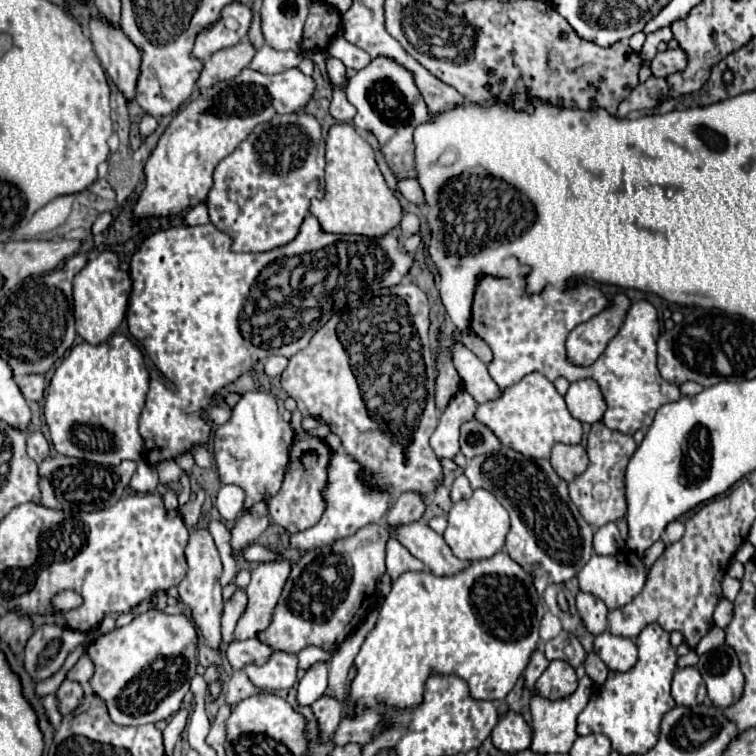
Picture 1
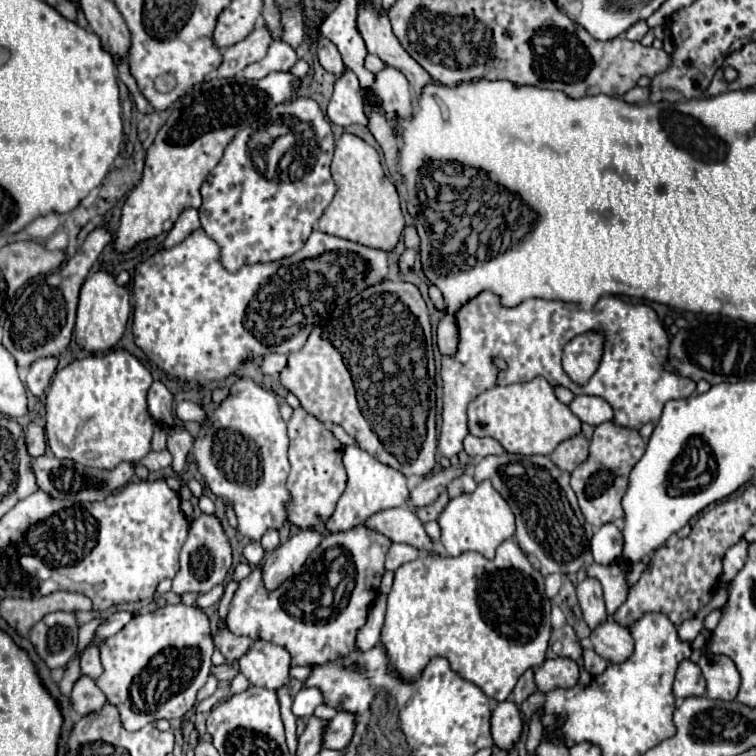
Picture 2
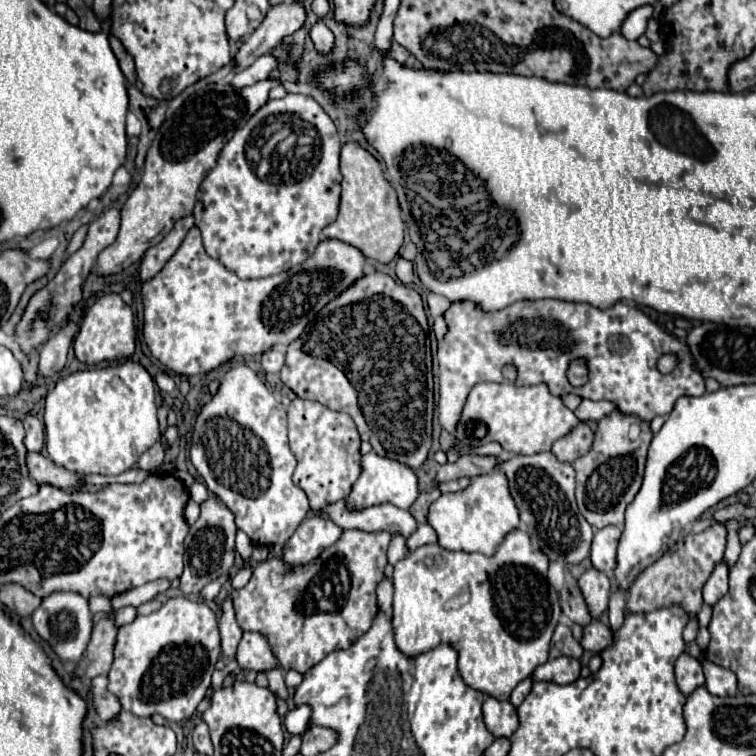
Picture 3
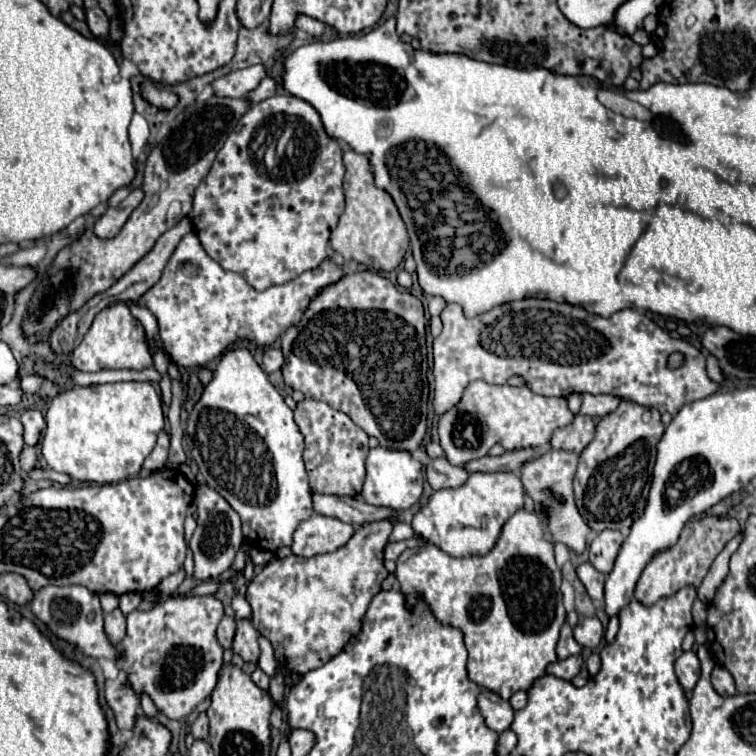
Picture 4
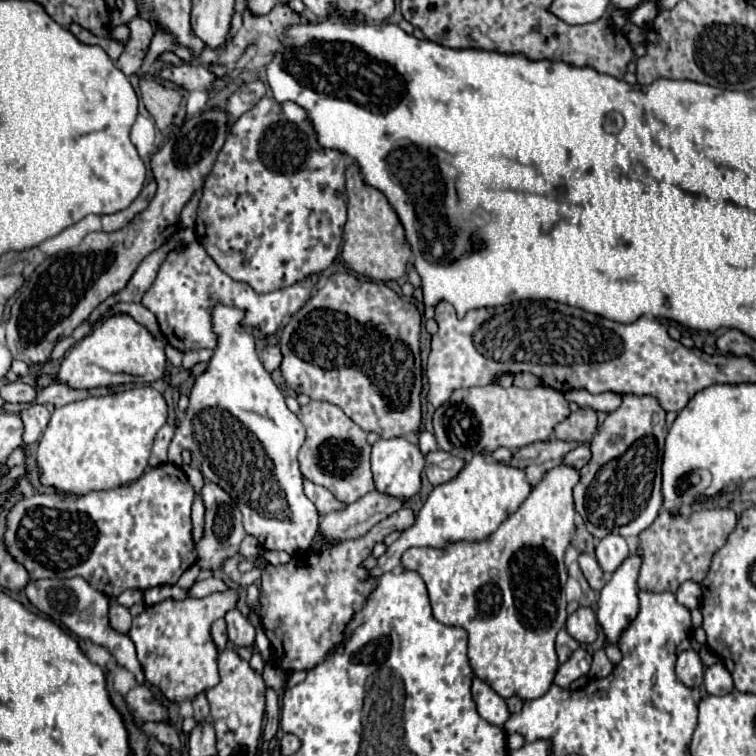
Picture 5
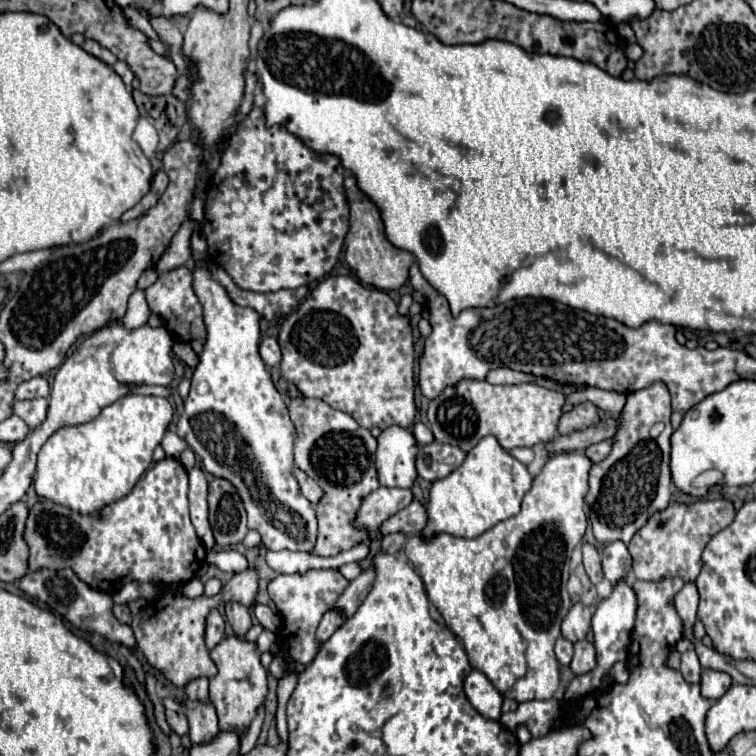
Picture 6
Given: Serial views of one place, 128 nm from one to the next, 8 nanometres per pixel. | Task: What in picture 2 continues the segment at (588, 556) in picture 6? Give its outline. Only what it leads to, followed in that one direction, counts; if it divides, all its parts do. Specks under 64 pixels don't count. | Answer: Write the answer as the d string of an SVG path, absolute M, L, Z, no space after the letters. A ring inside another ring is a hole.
M586 578L584 582L578 584L576 594L578 594L578 602L582 608L584 620L594 630L598 624L602 624L606 620L606 608L604 608L600 582L594 578Z

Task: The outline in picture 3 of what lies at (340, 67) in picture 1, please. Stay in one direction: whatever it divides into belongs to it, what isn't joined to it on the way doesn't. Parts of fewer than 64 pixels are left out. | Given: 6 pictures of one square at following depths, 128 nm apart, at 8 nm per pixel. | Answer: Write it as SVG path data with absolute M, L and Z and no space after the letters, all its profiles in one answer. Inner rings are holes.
M318 20L318 22L312 26L310 38L312 38L312 42L314 42L314 46L316 46L316 50L318 50L320 54L326 56L326 54L332 52L332 48L334 48L334 34L326 28L326 24L324 24L322 20Z

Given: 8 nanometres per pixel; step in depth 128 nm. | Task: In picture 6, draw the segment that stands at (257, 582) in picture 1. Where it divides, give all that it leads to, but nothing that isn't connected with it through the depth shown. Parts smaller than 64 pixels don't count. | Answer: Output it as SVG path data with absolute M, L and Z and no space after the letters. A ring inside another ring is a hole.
M380 486L378 490L370 492L362 506L356 512L354 518L354 528L358 530L368 530L374 532L384 520L406 508L414 500L412 490L406 488L386 488Z

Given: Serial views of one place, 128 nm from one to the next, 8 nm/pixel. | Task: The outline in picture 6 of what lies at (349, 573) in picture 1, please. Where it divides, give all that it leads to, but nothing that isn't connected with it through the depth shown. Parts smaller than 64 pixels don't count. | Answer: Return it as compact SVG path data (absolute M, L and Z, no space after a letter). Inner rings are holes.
M412 500L404 510L394 514L392 518L384 520L380 524L380 532L382 532L382 536L386 536L390 532L402 532L404 536L414 536L416 532L420 532L424 528L426 520L428 520L426 508L420 502ZM308 570L304 574L278 574L268 584L268 594L272 602L276 604L282 626L278 630L278 644L282 652L286 654L286 660L298 662L302 666L308 666L314 656L320 650L320 642L316 640L316 628L322 620L322 616L336 606L336 600L346 590L350 582L338 572L338 570Z

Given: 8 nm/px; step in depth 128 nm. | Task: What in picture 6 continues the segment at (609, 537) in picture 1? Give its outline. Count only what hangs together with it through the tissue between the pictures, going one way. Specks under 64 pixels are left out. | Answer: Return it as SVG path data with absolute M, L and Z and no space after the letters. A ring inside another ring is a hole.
M616 540L616 542L610 542L604 546L602 570L604 570L604 576L612 584L616 584L616 580L620 580L620 578L628 578L628 574L632 570L632 558L630 558L630 552L624 542Z

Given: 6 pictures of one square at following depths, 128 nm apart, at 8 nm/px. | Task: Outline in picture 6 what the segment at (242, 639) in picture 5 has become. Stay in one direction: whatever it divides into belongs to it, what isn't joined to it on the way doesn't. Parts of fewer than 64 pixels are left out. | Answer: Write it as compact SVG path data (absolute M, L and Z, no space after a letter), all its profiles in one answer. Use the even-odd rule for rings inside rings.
M236 602L226 604L226 620L230 622L230 626L238 638L244 638L246 632L252 628L250 610L244 608L242 604L236 604Z

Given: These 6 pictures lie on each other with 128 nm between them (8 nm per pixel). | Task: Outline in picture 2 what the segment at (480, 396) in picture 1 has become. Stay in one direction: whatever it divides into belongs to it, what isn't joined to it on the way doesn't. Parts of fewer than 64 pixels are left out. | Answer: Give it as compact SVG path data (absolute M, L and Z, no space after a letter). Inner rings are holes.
M448 314L438 324L438 348L444 356L454 356L458 348L458 324Z

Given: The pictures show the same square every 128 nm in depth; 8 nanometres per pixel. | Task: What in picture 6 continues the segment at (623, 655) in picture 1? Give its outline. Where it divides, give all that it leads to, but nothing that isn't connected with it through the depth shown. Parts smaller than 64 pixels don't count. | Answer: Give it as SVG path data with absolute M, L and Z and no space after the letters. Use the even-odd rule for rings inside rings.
M576 602L562 622L562 636L568 638L570 642L584 640L590 630L590 620L592 620L590 608L584 606L582 602Z

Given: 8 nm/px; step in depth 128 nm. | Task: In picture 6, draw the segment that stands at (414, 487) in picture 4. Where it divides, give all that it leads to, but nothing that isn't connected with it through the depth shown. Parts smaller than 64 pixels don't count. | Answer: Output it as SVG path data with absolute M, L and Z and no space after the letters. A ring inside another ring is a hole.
M400 426L386 428L378 436L376 450L376 470L380 486L412 488L414 480L418 478L416 454L418 442L414 440L410 430L404 430Z

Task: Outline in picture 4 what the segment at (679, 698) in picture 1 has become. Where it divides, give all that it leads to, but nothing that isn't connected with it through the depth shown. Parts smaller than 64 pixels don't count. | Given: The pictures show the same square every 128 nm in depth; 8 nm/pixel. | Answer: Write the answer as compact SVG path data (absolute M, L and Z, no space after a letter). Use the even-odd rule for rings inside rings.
M692 650L684 652L676 660L676 676L678 676L684 692L690 694L692 688L696 686L696 680L700 678L700 662L698 662L698 656Z

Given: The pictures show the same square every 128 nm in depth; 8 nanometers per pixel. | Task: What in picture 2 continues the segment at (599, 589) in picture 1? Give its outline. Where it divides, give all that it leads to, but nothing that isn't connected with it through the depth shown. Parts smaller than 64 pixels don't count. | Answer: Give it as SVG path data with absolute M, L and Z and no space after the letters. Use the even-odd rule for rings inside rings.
M614 562L612 566L602 566L602 564L588 564L586 566L586 576L596 578L602 584L604 590L604 600L606 600L606 610L616 612L622 602L628 598L628 572L630 564L628 562Z

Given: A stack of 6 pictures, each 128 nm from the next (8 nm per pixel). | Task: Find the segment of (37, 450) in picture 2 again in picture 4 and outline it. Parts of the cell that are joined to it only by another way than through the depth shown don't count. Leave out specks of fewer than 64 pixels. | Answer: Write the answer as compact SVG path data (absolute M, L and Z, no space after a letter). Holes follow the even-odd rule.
M24 410L22 412L22 424L24 424L24 442L28 446L36 446L42 430L46 428L42 412L40 410Z

